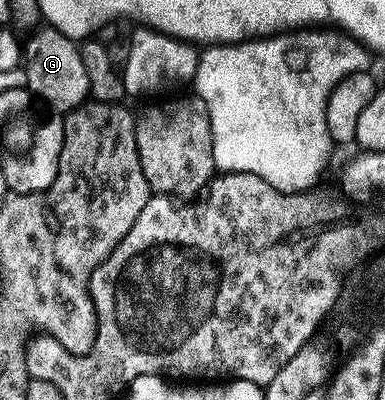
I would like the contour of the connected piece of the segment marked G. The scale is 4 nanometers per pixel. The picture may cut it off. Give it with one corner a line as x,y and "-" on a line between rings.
40,25
22,43
22,70
26,73
26,87
33,96
49,103
56,113
67,113
79,107
89,98
86,65
82,65
82,53
77,40
63,35
51,25

